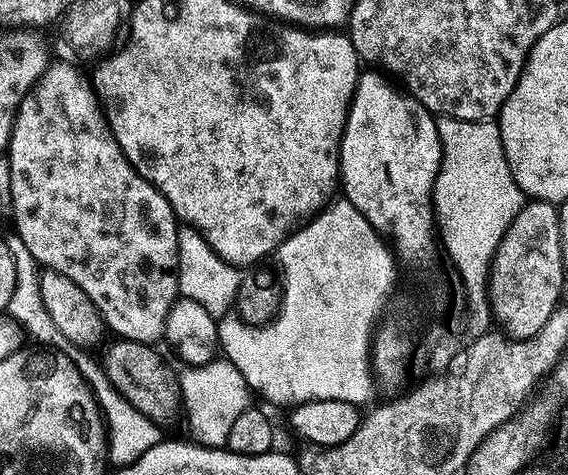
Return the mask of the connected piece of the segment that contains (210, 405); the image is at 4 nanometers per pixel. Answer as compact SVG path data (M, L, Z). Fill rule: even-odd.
M216 359L208 365L187 367L184 370L181 373L181 385L185 390L187 425L192 433L190 436L200 445L226 446L229 431L233 431L233 423L237 423L242 413L253 405L253 394L247 386L247 380L226 359Z

